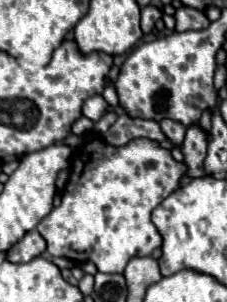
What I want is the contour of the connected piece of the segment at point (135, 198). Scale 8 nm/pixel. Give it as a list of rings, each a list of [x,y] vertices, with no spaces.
[[[93,136],[93,138],[87,138],[85,144],[77,150],[77,154],[75,154],[73,160],[71,160],[71,168],[69,168],[69,170],[71,170],[71,176],[69,176],[69,182],[67,182],[67,186],[65,186],[65,190],[63,190],[61,206],[53,208],[51,214],[45,216],[45,218],[39,222],[39,226],[37,226],[37,232],[39,232],[39,234],[45,238],[45,242],[47,242],[47,252],[49,252],[49,254],[53,254],[53,256],[63,256],[63,258],[77,260],[77,262],[93,262],[93,264],[97,266],[97,270],[99,270],[99,272],[105,272],[105,274],[121,274],[121,272],[125,270],[127,262],[129,262],[133,256],[149,256],[155,248],[161,246],[161,236],[159,236],[157,228],[155,228],[153,222],[151,222],[151,212],[179,186],[179,180],[181,180],[183,174],[185,174],[185,164],[175,162],[169,150],[159,148],[157,142],[147,140],[147,138],[137,138],[137,140],[131,140],[131,142],[125,144],[125,146],[115,148],[115,146],[109,146],[109,144],[105,144],[103,140],[99,140],[99,138]]]

